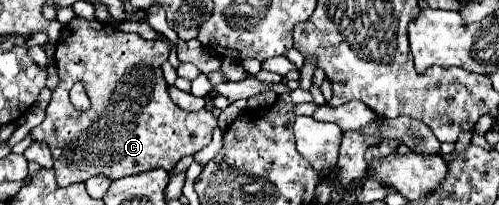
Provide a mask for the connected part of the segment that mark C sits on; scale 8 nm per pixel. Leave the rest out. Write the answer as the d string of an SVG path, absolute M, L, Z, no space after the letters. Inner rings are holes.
M74 17L68 25L62 27L60 39L56 43L56 69L60 83L52 89L52 99L46 109L44 121L30 129L30 137L34 141L42 141L50 147L54 157L56 181L60 187L68 187L72 183L82 183L90 177L108 177L112 181L128 175L138 175L150 169L174 169L176 163L204 149L212 139L212 129L216 127L216 117L212 111L202 109L196 113L182 111L176 103L172 103L168 95L168 85L162 77L162 63L168 61L170 47L162 41L146 41L136 33L124 33L114 29L112 25L104 25L100 21L86 21L82 17ZM74 83L82 83L86 95L90 97L90 109L78 111L68 97L68 91Z

